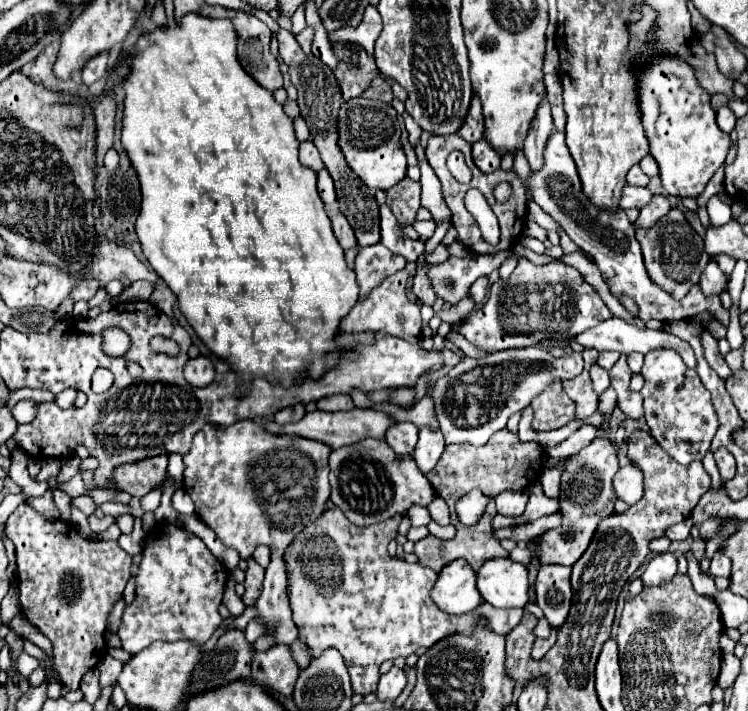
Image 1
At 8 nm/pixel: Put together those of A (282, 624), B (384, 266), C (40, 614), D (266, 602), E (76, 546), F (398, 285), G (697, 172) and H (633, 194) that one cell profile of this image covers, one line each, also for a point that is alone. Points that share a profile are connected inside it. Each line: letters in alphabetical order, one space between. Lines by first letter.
A D
B
C E
F
G
H

